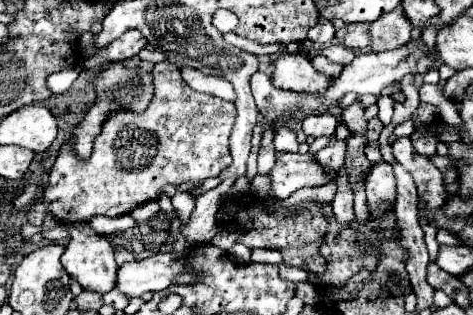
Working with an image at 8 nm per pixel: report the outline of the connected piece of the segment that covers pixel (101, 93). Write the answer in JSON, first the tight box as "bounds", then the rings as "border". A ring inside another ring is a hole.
{"bounds":[74,63,152,157],"border":[[[108,63],[96,77],[94,77],[94,89],[96,89],[96,101],[90,107],[88,115],[84,117],[84,121],[76,127],[74,135],[76,135],[76,145],[74,151],[80,157],[86,157],[92,153],[92,141],[100,131],[100,125],[106,121],[108,113],[118,111],[118,109],[130,109],[130,111],[144,111],[152,99],[152,75],[140,69],[128,71],[124,69],[120,63]]]}

